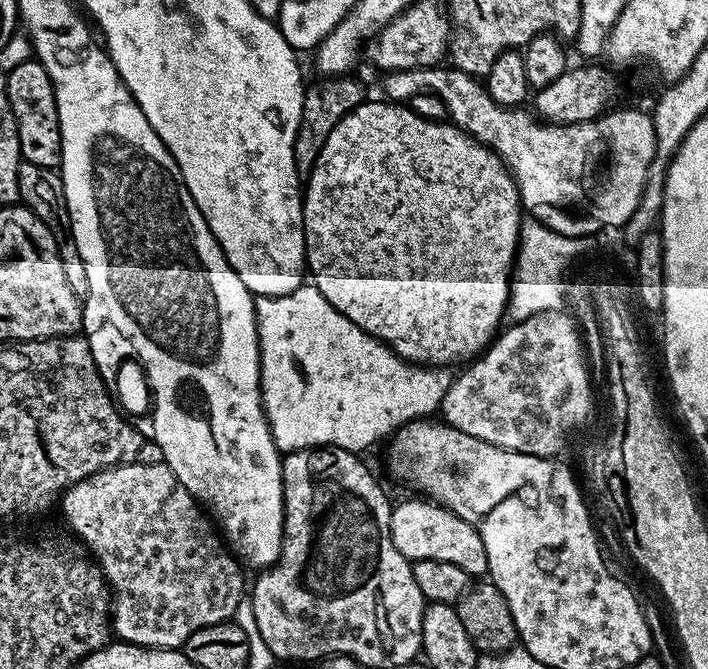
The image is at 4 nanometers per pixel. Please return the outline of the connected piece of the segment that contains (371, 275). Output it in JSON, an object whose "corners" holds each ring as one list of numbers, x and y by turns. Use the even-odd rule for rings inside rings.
{"corners":[[383,99,359,104,330,130,326,146,306,178,306,268,316,275,314,287,350,322,366,330,375,340,383,340,392,351,411,364,421,366,452,366,455,360,471,361,492,343,501,327,508,307,510,277,520,242,522,205,516,179,504,160,480,144,469,132,451,122,424,120,410,106]]}

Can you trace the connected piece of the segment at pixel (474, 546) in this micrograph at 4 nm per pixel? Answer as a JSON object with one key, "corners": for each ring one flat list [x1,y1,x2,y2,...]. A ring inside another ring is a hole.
{"corners":[[404,500,393,507,390,518,390,538,398,554,405,556,409,562,426,558,454,562,454,566,462,566,462,570,466,570,469,577,487,577,486,546,482,546,482,538,475,526,466,522,461,516,455,516,443,506,434,502,424,502]]}

